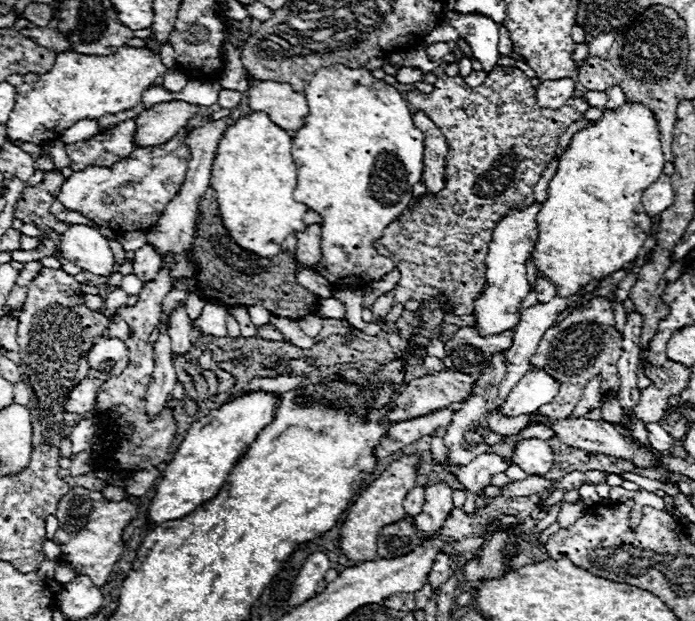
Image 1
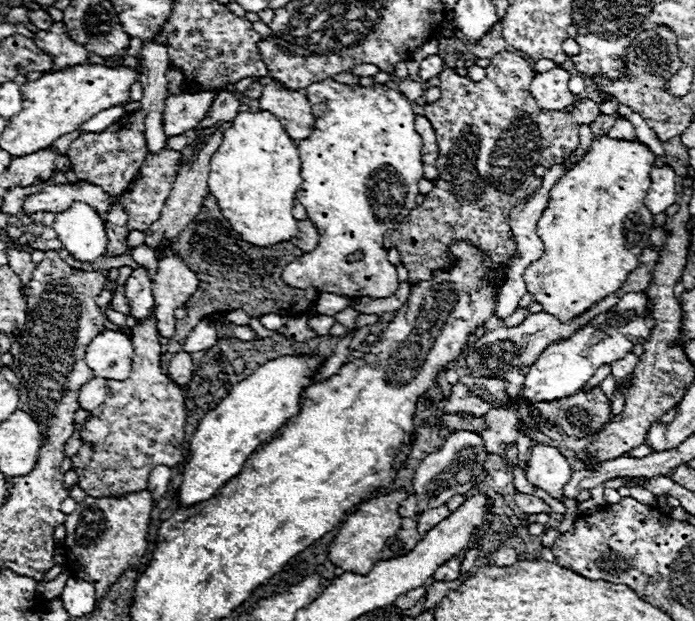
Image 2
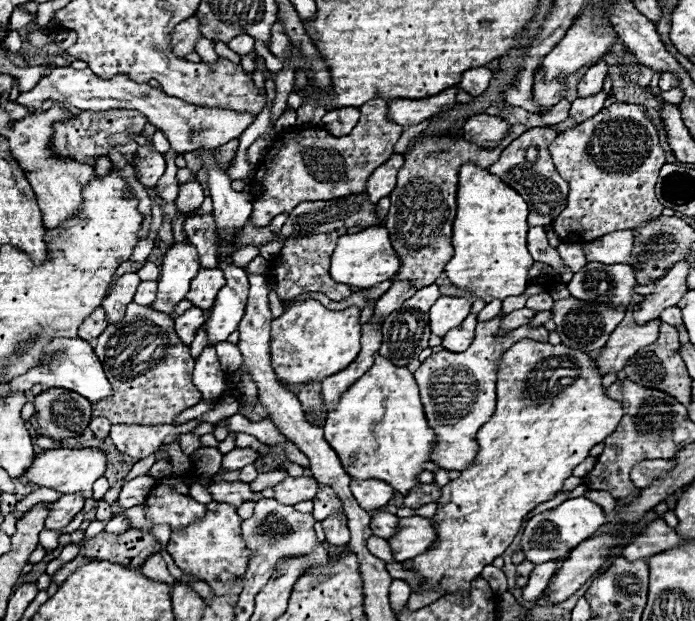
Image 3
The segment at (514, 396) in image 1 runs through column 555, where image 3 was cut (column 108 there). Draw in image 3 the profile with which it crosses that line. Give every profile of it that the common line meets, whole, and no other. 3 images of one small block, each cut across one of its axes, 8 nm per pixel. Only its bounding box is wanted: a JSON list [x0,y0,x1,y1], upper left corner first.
[10,338,112,404]

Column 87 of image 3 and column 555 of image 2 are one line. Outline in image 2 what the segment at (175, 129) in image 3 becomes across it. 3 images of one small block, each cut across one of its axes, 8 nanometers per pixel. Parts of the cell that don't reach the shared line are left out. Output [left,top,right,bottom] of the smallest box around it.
[530,68,574,110]

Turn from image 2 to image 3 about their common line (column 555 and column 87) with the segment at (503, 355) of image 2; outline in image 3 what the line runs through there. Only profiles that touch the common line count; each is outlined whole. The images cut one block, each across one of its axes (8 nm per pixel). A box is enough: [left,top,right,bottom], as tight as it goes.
[78,306,108,342]

